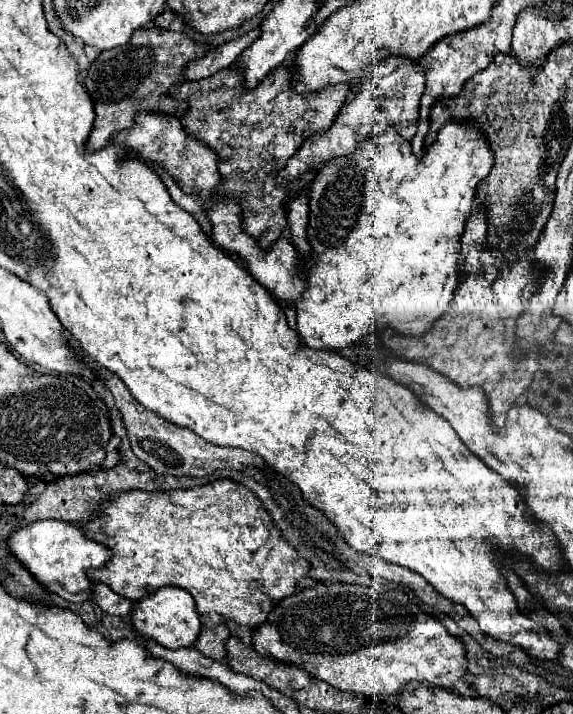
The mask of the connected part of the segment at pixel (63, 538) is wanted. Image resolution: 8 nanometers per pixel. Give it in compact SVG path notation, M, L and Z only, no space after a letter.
M56 519L36 521L18 531L12 531L6 539L8 551L18 559L18 563L50 593L60 595L70 603L84 603L92 599L92 581L86 577L86 569L102 567L108 561L110 551L100 543L84 537L78 523L66 523Z

